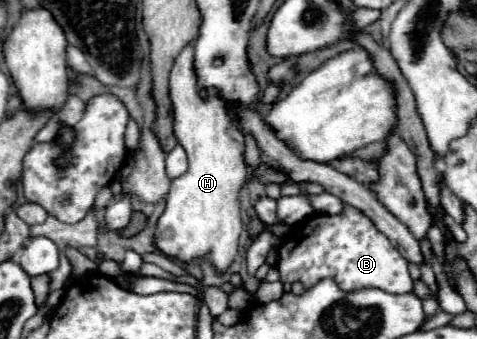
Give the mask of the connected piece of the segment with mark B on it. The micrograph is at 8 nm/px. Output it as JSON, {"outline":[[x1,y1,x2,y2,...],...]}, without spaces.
{"outline":[[344,205,342,215,322,215,315,214,314,219,308,219,306,223,314,225,302,225,294,227,286,233,286,239,282,241,278,249,278,271,280,271,280,281,282,283,294,283,302,281,304,287,312,287,324,277,330,277,342,287,342,291,358,291,366,287,376,287,386,293,410,293,412,291,412,277,408,273,408,261,398,253,398,249,382,235,362,211,354,211,354,207]]}

